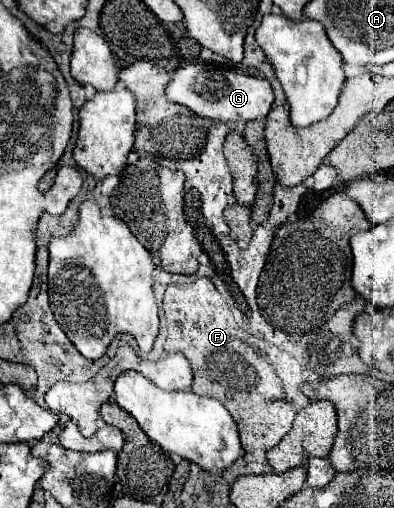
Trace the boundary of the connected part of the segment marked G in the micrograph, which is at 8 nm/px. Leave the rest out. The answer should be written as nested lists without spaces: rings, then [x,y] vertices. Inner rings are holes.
[[[188,64],[178,68],[166,86],[166,98],[174,104],[186,106],[200,118],[212,118],[218,122],[250,122],[256,118],[266,118],[274,102],[270,82],[226,70],[218,64]]]

